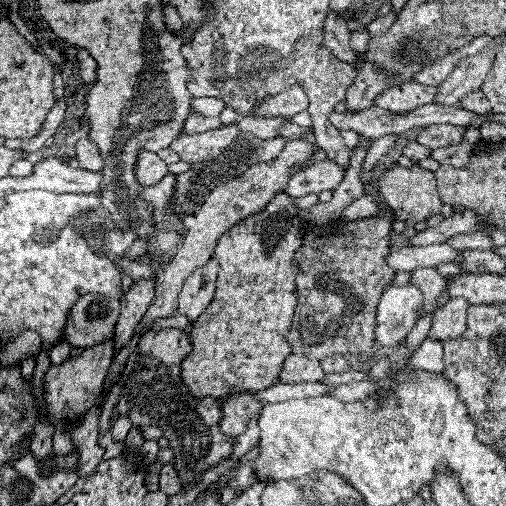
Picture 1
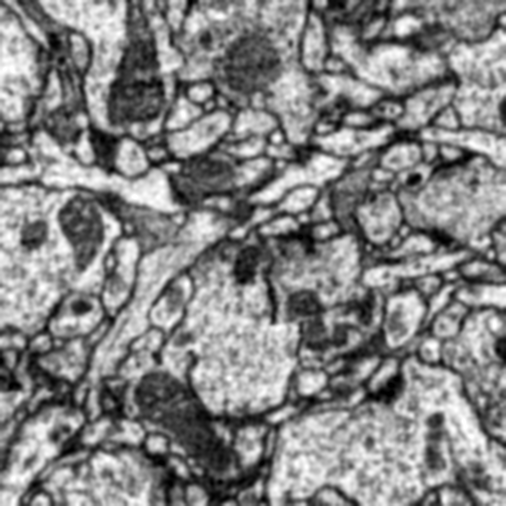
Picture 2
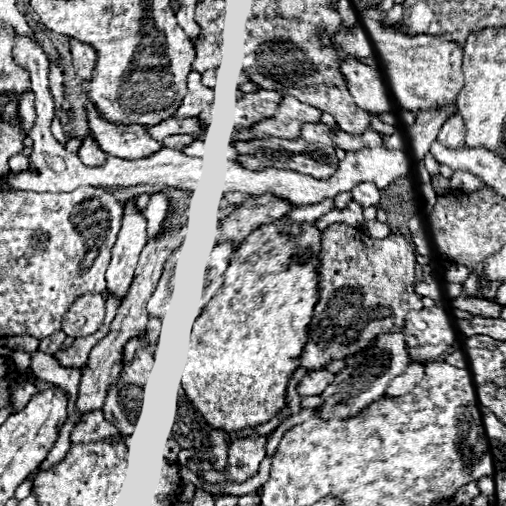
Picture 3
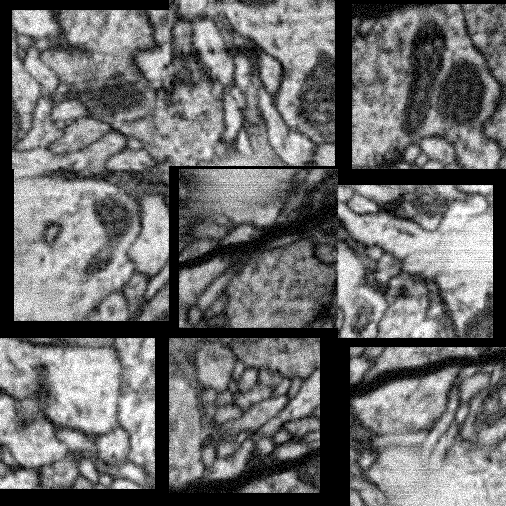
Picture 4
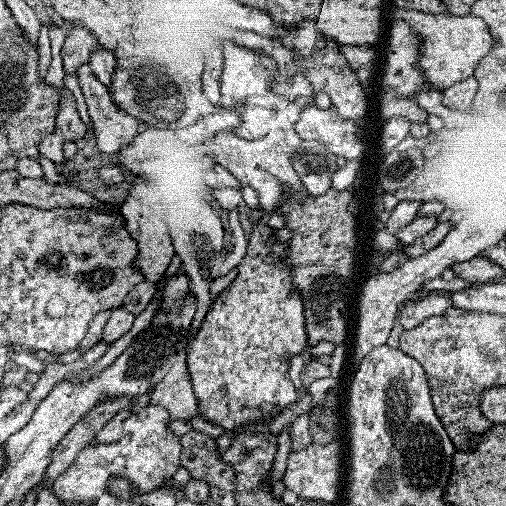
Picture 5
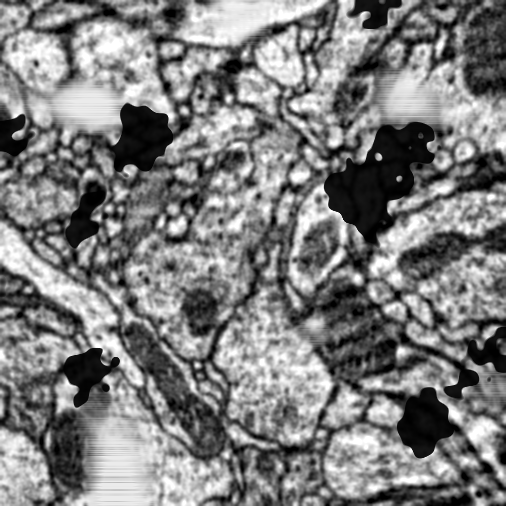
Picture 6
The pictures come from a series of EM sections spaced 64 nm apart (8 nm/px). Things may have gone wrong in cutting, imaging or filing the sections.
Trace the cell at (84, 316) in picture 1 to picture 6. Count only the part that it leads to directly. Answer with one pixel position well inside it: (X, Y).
(394, 310)

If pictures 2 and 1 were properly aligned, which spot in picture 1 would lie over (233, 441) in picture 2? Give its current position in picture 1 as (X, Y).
(213, 420)

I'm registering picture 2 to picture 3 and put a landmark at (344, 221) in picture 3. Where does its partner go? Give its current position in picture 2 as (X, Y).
(279, 230)

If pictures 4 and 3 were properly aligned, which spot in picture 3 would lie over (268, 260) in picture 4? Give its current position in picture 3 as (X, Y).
(86, 449)

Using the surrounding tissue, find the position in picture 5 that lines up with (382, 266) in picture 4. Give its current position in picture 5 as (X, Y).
(250, 213)

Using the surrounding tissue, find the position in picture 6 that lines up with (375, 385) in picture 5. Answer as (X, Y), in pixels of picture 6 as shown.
(114, 394)

